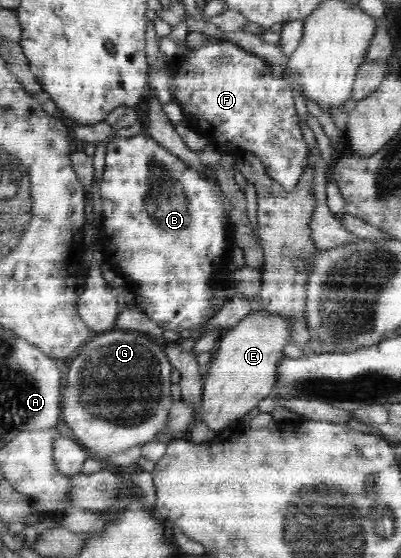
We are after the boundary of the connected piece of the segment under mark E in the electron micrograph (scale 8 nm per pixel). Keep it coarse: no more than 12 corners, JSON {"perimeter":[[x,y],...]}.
{"perimeter":[[288,318],[220,338],[197,419],[220,432],[275,395]]}

